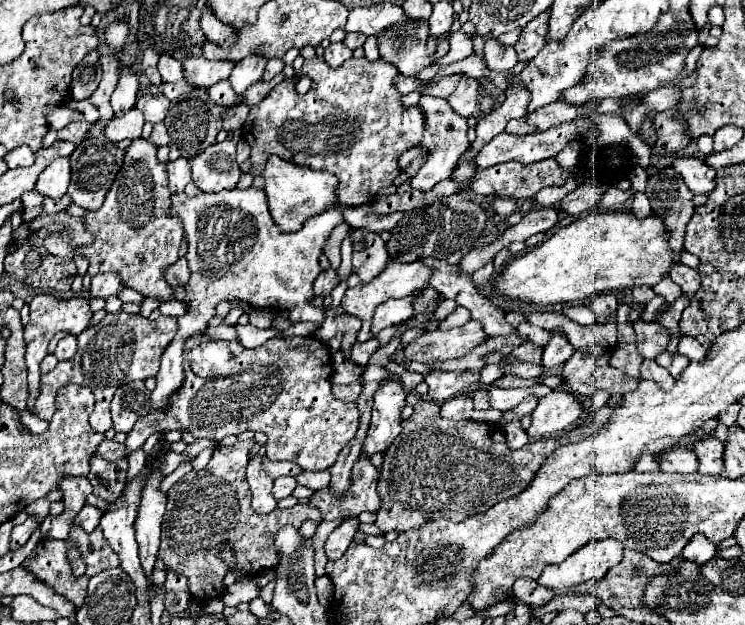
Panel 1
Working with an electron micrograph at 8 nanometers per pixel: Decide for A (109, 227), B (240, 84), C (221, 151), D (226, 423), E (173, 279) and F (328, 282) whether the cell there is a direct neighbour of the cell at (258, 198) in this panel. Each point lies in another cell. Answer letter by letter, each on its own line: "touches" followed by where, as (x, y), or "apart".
A: touches (175, 218)
B: apart
C: touches (219, 190)
D: touches (177, 388)
E: touches (188, 268)
F: touches (314, 281)

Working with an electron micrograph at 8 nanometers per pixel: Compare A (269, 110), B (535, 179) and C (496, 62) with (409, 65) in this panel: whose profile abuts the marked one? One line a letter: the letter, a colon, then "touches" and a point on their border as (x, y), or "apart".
A: touches (390, 64)
B: apart
C: apart

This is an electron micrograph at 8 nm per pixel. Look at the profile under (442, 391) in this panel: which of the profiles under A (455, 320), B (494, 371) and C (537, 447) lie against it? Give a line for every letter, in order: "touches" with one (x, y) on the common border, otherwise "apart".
A: apart
B: touches (479, 378)
C: touches (432, 400)

